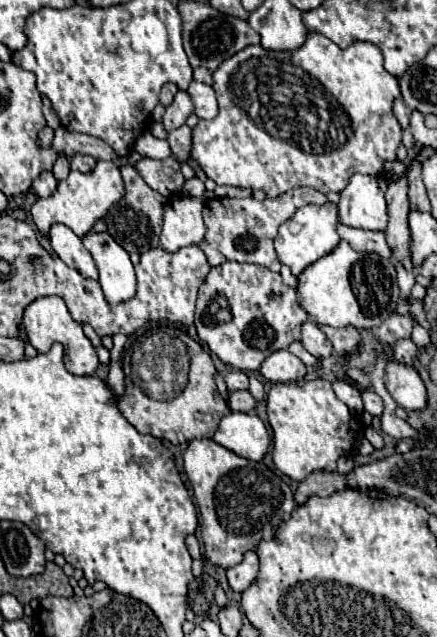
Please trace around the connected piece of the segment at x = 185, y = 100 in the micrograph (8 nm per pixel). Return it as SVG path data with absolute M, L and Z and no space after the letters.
M178 90L178 94L172 100L172 104L166 108L166 114L164 114L162 124L170 132L176 126L182 126L192 112L194 112L194 104L190 100L190 94L186 90Z

